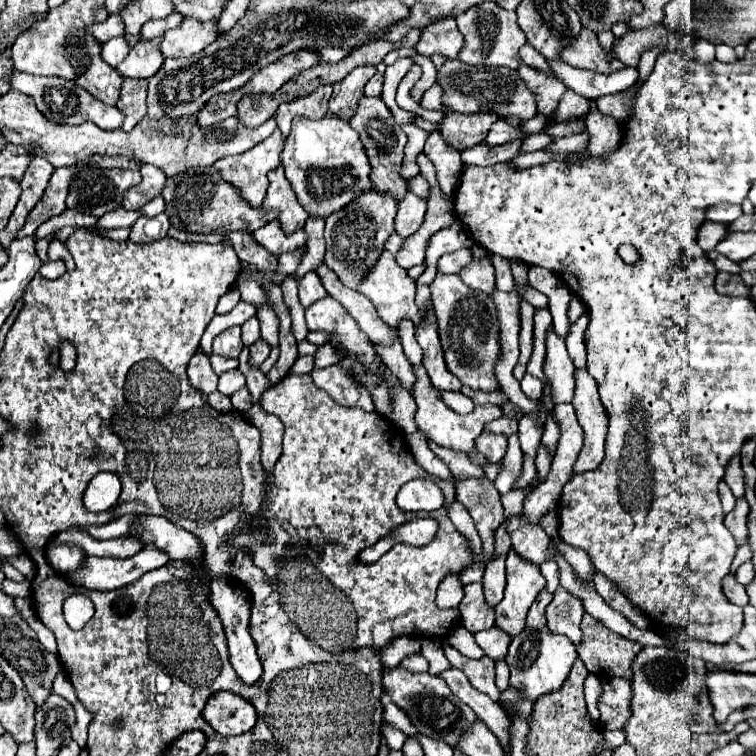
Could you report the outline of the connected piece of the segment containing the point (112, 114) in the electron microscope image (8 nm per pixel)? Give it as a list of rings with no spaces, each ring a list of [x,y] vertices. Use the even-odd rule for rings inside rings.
[[[14,71],[10,75],[10,87],[14,91],[22,91],[22,93],[30,95],[34,99],[38,111],[46,119],[50,119],[54,123],[80,125],[84,121],[92,121],[92,123],[96,123],[104,131],[114,131],[114,129],[118,129],[122,125],[122,111],[118,111],[118,107],[110,107],[110,105],[100,103],[98,99],[88,95],[86,89],[82,89],[76,83],[70,83],[66,79],[58,79],[58,77],[34,77],[34,75],[26,75],[26,73]]]

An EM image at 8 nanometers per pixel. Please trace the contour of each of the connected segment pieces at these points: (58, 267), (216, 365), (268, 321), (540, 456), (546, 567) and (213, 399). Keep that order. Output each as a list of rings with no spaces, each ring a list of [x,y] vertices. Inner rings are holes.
[[[62,261],[46,263],[46,265],[42,265],[42,269],[40,269],[40,275],[46,277],[46,279],[58,279],[58,277],[62,277],[64,273],[66,273],[66,267],[64,267]]]
[[[210,355],[210,365],[212,365],[212,369],[220,375],[220,373],[224,373],[224,371],[236,369],[236,367],[238,367],[238,359],[220,357],[220,355]]]
[[[262,305],[256,311],[256,317],[260,321],[260,329],[262,329],[262,339],[266,339],[271,347],[276,347],[279,344],[279,319],[276,313],[268,307]]]
[[[544,445],[539,446],[535,460],[536,476],[533,480],[534,487],[543,482],[547,477],[553,458],[554,456],[550,455],[550,453],[546,451],[546,447],[544,447]]]
[[[546,561],[546,563],[542,563],[540,573],[542,573],[544,579],[546,579],[546,587],[544,587],[544,589],[546,589],[548,593],[554,593],[556,587],[558,587],[558,565],[556,565],[554,561]]]
[[[214,391],[208,395],[208,405],[216,411],[230,411],[232,409],[232,403],[230,403],[230,397],[222,395],[220,391]]]

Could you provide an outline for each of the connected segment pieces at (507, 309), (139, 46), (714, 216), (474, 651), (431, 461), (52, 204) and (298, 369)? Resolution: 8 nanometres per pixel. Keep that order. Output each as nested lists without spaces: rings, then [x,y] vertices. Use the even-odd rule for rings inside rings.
[[[492,291],[490,293],[494,305],[496,305],[496,315],[498,315],[498,327],[500,327],[500,357],[498,357],[498,363],[494,367],[494,375],[498,379],[498,385],[500,385],[500,391],[506,393],[506,397],[510,399],[510,403],[514,403],[524,415],[528,417],[534,417],[538,421],[540,427],[544,427],[546,423],[546,417],[548,417],[548,409],[544,407],[542,401],[532,401],[528,399],[522,389],[520,389],[520,383],[512,377],[512,369],[518,361],[518,331],[520,331],[520,319],[518,319],[518,305],[520,305],[520,297],[510,291],[510,293],[504,293],[504,291]]]
[[[138,41],[130,55],[116,67],[122,77],[148,79],[158,73],[164,63],[164,55],[160,51],[158,41]]]
[[[720,203],[720,205],[714,205],[706,211],[706,219],[712,219],[712,221],[734,221],[742,215],[742,209],[738,205],[728,205],[728,203]]]
[[[454,627],[450,631],[450,635],[446,637],[446,641],[458,649],[462,655],[468,655],[468,657],[482,657],[482,649],[474,643],[474,635],[470,631],[466,631],[466,627]]]
[[[421,431],[415,432],[408,437],[411,453],[416,462],[430,475],[440,479],[448,479],[451,476],[449,468],[427,446],[427,437]]]
[[[62,167],[62,169],[56,169],[50,177],[50,183],[42,195],[42,199],[36,203],[36,207],[28,213],[28,219],[26,219],[26,225],[16,233],[18,239],[26,237],[26,235],[32,235],[36,231],[36,227],[40,223],[44,223],[46,219],[54,217],[54,215],[60,215],[66,205],[66,191],[68,191],[68,185],[70,185],[70,179],[74,177],[74,171],[76,167]]]
[[[306,355],[306,357],[296,359],[296,365],[294,365],[292,373],[302,375],[302,373],[310,373],[312,369],[314,369],[314,355]]]

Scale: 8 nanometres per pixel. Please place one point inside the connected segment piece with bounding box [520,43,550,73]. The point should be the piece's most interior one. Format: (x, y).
(529, 56)

